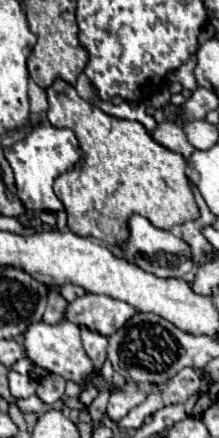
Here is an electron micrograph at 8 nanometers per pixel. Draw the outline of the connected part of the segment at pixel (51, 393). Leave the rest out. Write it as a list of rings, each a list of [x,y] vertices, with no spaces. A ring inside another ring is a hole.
[[[48,375],[48,377],[44,377],[44,379],[38,381],[38,391],[36,391],[36,395],[38,395],[44,403],[52,405],[52,403],[56,403],[58,399],[64,397],[64,385],[66,385],[66,381],[64,381],[60,375]]]

